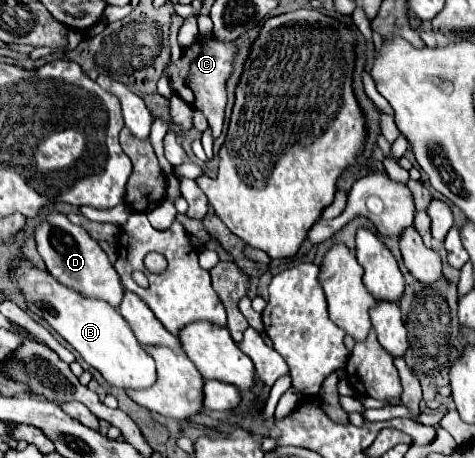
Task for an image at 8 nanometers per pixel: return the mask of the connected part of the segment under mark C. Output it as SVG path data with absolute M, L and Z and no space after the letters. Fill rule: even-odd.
M198 37L196 43L192 43L188 49L184 49L182 59L186 59L186 77L184 81L180 79L180 61L178 63L168 63L166 71L170 77L170 83L176 91L176 95L180 95L184 101L188 101L188 105L192 105L194 109L200 109L212 131L214 137L220 135L222 131L222 123L224 123L224 107L226 107L226 79L232 71L232 59L236 53L236 45L234 43L218 43L214 37Z

